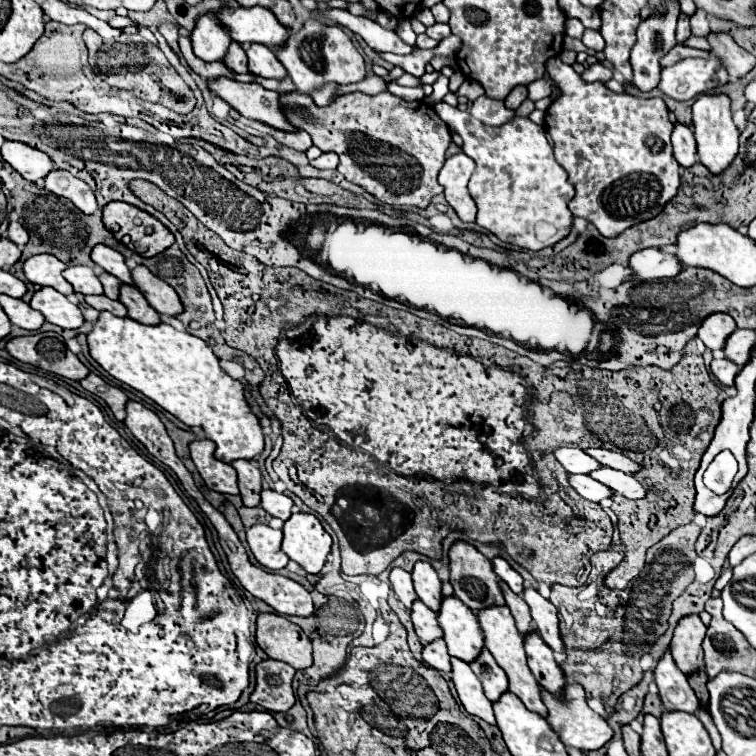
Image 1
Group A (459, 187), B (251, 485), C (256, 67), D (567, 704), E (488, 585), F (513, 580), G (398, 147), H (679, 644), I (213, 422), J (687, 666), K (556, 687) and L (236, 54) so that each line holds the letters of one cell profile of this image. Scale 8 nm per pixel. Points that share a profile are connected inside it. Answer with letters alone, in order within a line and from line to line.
A
B
C
D
E
F
G
H J
I
K
L

